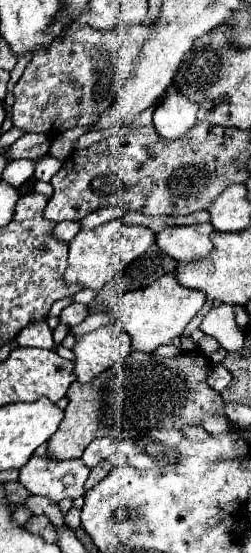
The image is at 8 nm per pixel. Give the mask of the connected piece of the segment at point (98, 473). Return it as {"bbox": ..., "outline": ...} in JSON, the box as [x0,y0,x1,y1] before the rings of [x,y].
{"bbox":[85,460,113,492],"outline":[[[103,460],[99,466],[95,466],[95,468],[91,468],[91,474],[89,474],[89,478],[87,478],[87,482],[85,482],[85,492],[87,490],[91,490],[91,488],[95,488],[107,474],[109,474],[109,470],[111,470],[113,466],[111,466],[111,462],[109,460]]]}

